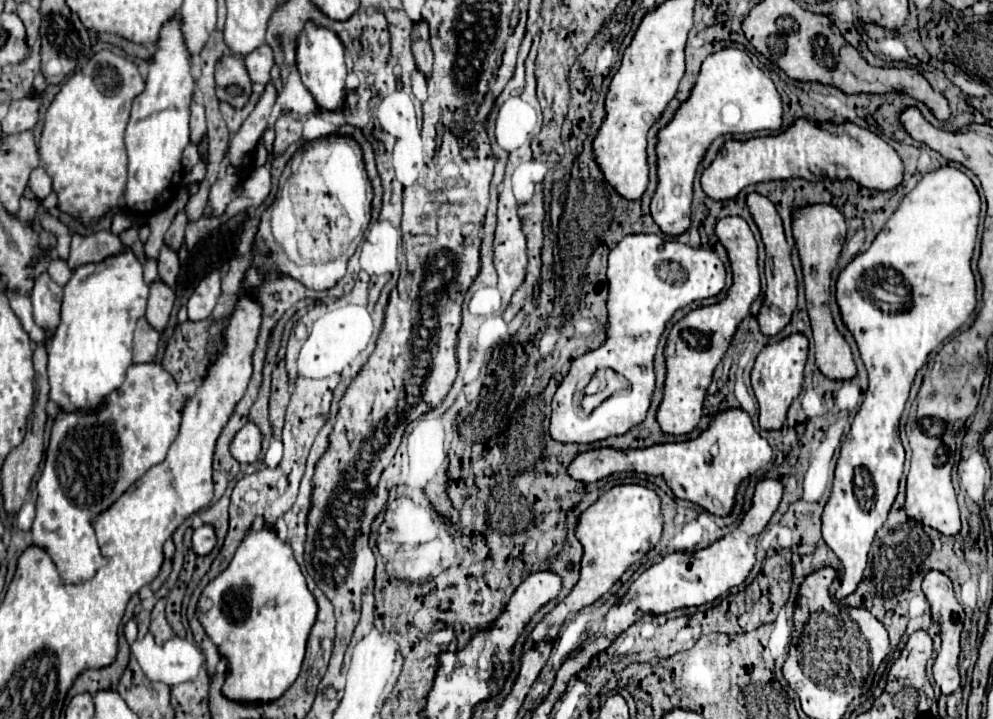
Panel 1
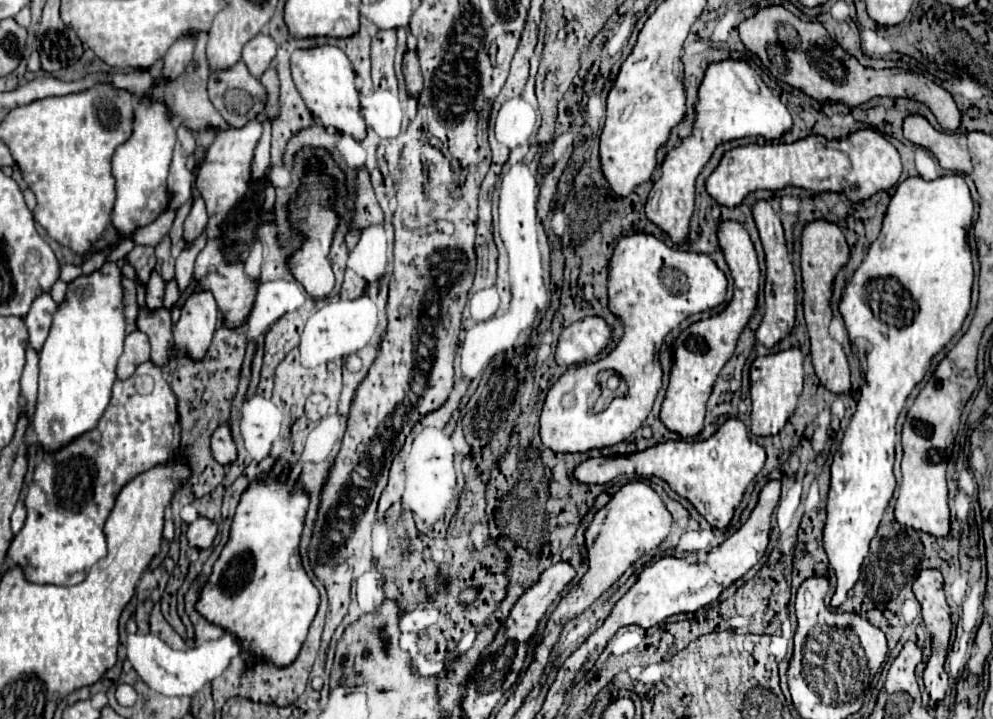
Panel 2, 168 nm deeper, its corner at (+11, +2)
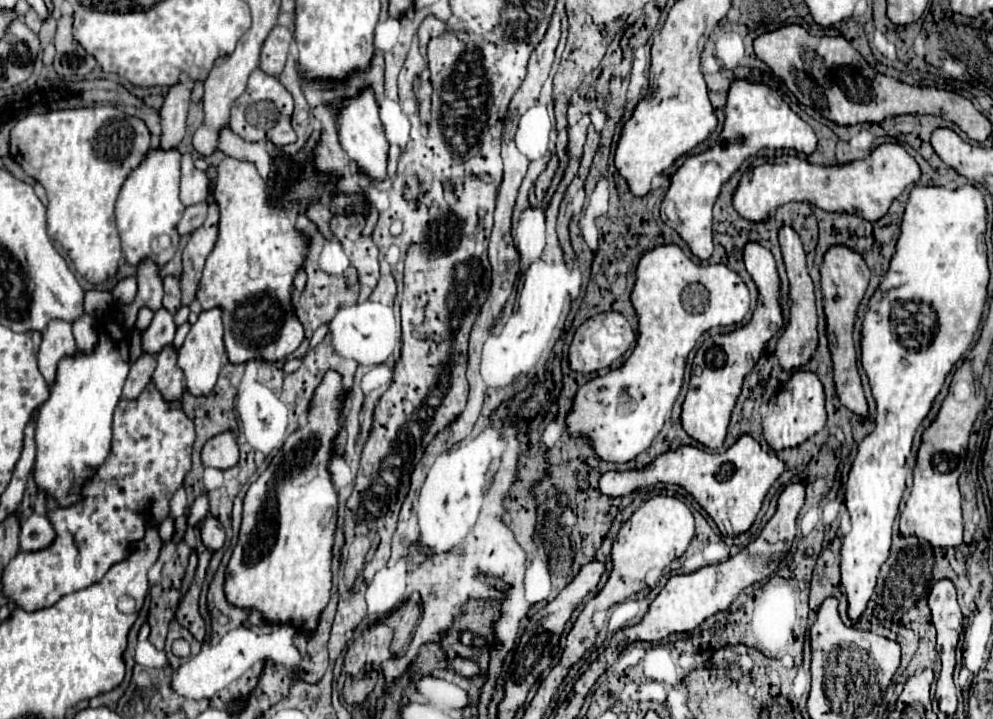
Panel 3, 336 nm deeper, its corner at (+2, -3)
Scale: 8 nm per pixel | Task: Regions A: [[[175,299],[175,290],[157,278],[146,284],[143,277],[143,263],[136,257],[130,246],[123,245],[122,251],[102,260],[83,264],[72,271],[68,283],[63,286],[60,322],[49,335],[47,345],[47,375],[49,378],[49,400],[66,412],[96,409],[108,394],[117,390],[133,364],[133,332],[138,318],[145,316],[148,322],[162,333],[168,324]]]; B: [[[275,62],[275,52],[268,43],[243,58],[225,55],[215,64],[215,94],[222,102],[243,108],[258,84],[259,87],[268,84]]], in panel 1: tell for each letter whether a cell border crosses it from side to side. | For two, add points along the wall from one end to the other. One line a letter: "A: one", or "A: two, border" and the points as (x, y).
A: two, border (149, 284), (146, 300), (145, 315)
B: two, border (242, 58), (241, 60), (249, 80), (254, 87)

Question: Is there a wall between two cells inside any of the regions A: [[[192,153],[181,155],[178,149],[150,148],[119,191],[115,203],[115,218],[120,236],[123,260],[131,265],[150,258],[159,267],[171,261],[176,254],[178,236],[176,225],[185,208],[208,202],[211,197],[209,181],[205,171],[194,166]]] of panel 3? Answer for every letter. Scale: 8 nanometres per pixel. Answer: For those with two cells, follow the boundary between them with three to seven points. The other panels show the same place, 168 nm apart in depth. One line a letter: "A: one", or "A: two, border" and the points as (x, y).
A: two, border (183, 155), (180, 160), (178, 197), (184, 208)

